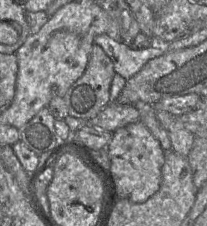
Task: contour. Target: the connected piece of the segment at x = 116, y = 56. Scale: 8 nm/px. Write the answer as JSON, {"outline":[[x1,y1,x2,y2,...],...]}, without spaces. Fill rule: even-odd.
{"outline":[[106,33,97,35,94,43,111,59,115,73,126,80,138,73,148,61,168,52,165,50,167,43,157,42,157,45,147,48,135,48,115,41]]}

